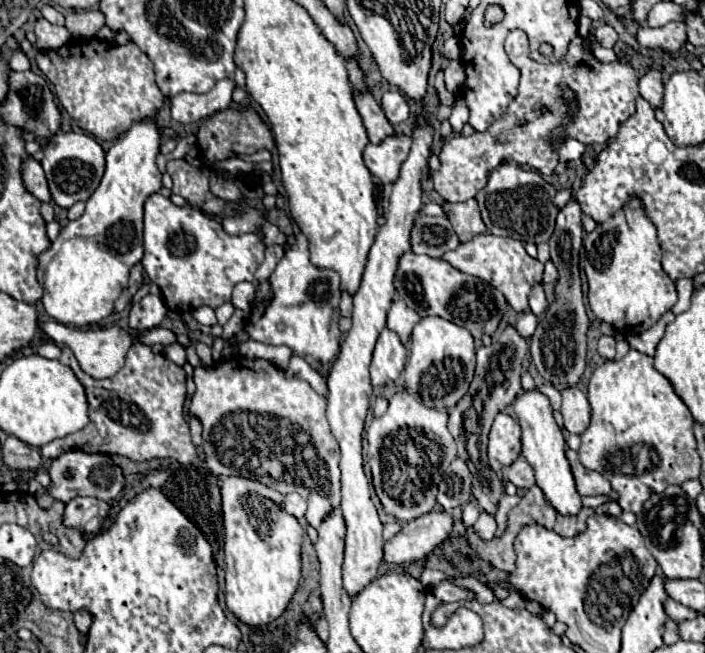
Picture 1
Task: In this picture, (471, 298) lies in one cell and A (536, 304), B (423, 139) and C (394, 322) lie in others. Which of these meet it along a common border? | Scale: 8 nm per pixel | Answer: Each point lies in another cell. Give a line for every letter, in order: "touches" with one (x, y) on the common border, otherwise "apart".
A: apart
B: touches (396, 272)
C: touches (408, 306)

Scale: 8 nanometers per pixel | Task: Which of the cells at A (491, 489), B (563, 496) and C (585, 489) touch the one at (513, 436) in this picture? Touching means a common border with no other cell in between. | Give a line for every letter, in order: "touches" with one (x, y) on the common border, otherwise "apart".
A: touches (487, 442)
B: touches (520, 429)
C: apart

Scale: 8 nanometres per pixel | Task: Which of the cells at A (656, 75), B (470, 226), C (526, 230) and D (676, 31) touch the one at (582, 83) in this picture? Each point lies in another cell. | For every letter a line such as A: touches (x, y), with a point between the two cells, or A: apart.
A: touches (638, 86)
B: touches (459, 201)
C: touches (508, 162)
D: apart

